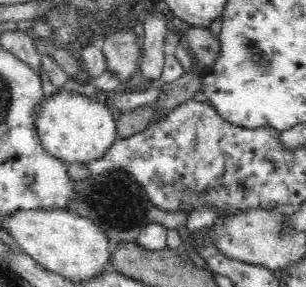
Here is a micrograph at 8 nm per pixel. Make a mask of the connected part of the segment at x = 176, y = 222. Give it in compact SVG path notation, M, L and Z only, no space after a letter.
M115 169L103 174L92 174L85 180L74 182L74 195L69 199L69 212L83 216L103 229L113 243L136 242L141 230L151 223L163 224L169 229L185 227L188 214L181 209L174 213L165 212L155 206L147 193L127 174L125 170Z

